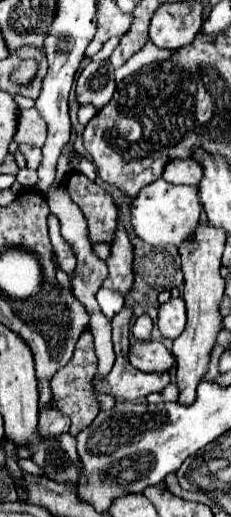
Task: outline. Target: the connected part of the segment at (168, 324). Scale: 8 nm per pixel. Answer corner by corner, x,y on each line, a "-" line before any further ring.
169,299
159,307
157,327
165,339
177,339
185,329
185,303
183,299

